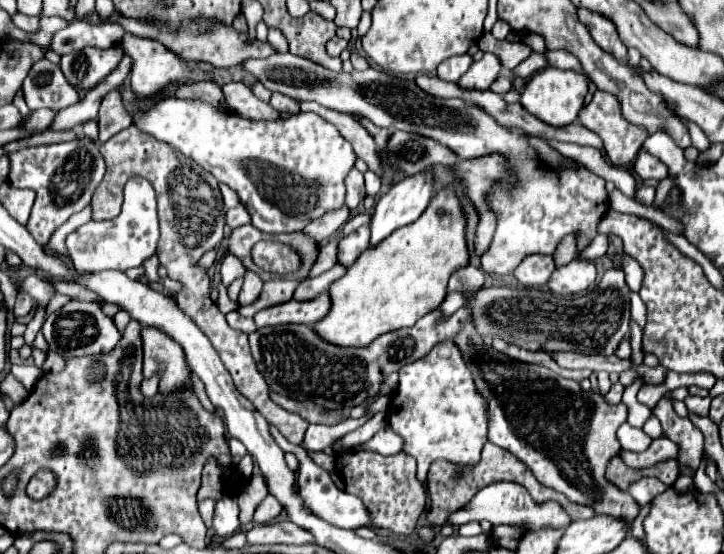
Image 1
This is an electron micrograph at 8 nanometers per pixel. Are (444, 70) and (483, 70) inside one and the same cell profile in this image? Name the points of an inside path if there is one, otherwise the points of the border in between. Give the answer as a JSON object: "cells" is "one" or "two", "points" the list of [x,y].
{"cells":"two","points":[[457,83],[457,80],[467,72],[474,62]]}

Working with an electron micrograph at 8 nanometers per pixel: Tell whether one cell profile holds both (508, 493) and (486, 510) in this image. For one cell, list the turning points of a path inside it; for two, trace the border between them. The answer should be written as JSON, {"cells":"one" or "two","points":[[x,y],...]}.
{"cells":"one","points":[[497,496]]}

